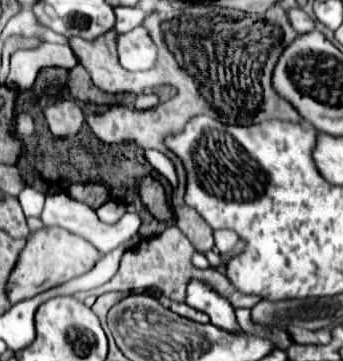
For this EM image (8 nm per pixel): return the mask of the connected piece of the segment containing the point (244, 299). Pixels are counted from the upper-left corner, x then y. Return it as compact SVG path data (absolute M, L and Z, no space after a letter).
M168 227L166 231L162 231L158 237L150 237L150 239L142 239L136 247L128 249L122 257L122 263L120 263L120 269L118 273L106 283L102 285L100 289L94 289L92 295L102 295L102 293L108 293L108 291L120 291L120 293L130 293L130 291L136 291L136 289L142 289L142 291L150 291L152 287L158 289L164 297L172 299L172 301L178 301L182 303L184 297L186 297L186 285L192 281L192 279L198 279L202 283L208 283L218 295L222 295L224 299L230 301L230 305L234 309L238 307L252 307L260 301L260 297L252 297L252 295L244 295L240 291L236 291L232 287L232 283L228 281L226 275L222 275L220 271L216 269L196 269L192 263L190 263L190 257L194 253L194 247L192 243L186 239L186 235L182 235L182 231L178 227Z

